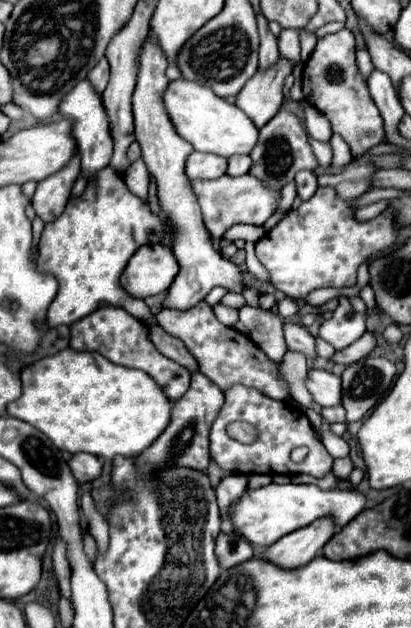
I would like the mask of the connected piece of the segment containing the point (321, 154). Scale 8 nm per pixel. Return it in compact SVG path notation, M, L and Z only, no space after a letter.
M309 138L309 144L311 144L311 148L313 148L313 152L315 152L317 160L319 160L319 164L321 166L329 166L331 164L331 156L333 156L331 146L329 144L323 144L323 142L317 142L313 138Z

